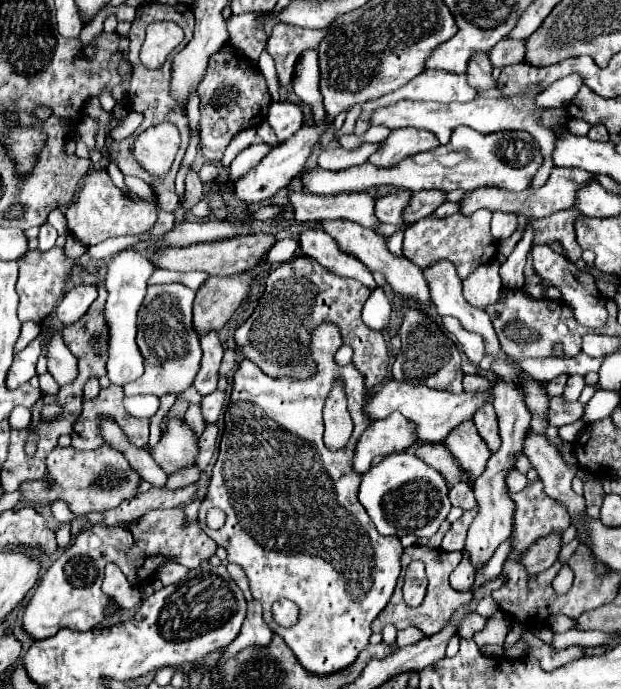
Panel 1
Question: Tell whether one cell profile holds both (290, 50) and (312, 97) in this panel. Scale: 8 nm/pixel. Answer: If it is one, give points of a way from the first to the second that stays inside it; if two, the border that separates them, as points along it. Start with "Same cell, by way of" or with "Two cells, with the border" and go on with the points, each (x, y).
Two cells, with the border (292, 83), (295, 76), (296, 65), (299, 62), (299, 57), (302, 55), (302, 52), (312, 48), (318, 50)

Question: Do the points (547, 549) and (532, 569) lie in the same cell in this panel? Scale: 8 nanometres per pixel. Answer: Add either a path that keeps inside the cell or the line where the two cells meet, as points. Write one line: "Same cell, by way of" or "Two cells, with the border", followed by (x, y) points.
Same cell, by way of (545, 564)

